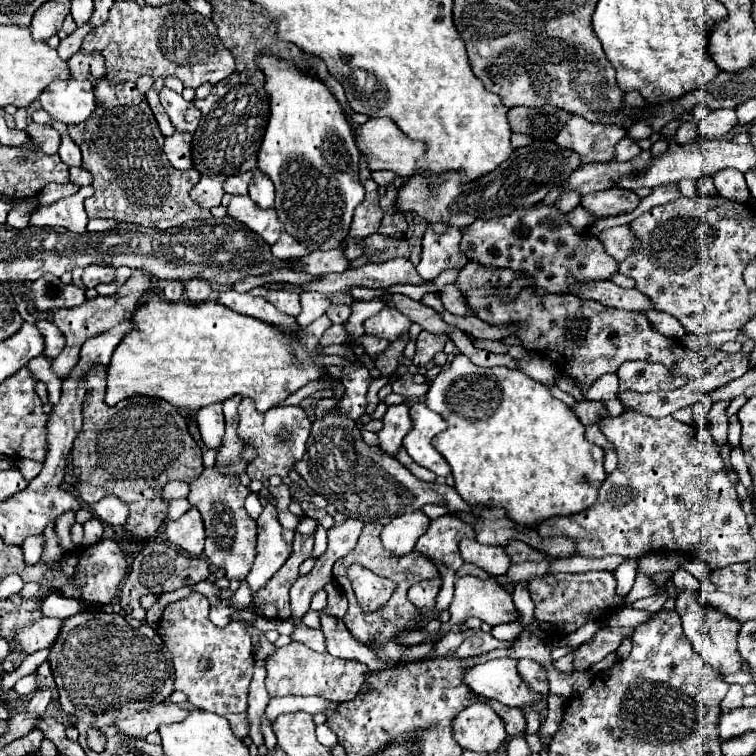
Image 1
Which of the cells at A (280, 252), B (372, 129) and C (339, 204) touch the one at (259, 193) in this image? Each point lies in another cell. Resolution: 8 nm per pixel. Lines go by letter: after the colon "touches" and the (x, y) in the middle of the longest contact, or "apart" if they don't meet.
A: apart
B: apart
C: touches (272, 184)

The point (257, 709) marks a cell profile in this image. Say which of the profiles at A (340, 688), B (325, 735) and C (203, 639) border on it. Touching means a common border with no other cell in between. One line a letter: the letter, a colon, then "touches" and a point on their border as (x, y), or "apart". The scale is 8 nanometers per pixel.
A: touches (264, 679)
B: apart
C: touches (247, 698)

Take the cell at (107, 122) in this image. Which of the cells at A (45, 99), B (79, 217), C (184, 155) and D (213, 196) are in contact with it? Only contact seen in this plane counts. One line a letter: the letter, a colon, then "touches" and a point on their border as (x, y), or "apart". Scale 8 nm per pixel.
A: touches (92, 111)
B: touches (85, 200)
C: touches (170, 162)
D: touches (194, 200)

